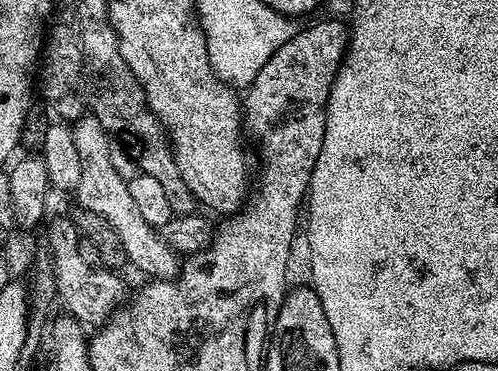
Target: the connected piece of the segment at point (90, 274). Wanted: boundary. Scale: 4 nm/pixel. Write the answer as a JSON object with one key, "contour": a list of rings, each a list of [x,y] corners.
{"contour":[[[72,216],[57,217],[50,223],[47,250],[53,257],[56,296],[69,308],[66,309],[68,316],[80,321],[82,326],[97,327],[110,312],[109,304],[124,291],[125,285],[112,272],[88,265],[84,259],[79,259],[78,240],[79,232]]]}

